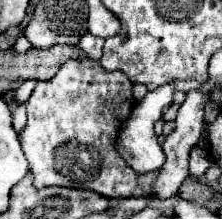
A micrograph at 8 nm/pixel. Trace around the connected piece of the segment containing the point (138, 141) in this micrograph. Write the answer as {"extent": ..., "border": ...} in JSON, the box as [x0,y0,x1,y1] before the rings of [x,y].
{"extent":[118,84,174,174],"border":[[[164,84],[154,92],[148,92],[146,98],[142,102],[138,102],[132,110],[132,116],[124,122],[124,126],[118,132],[118,150],[122,154],[122,158],[126,160],[126,164],[136,172],[136,174],[148,174],[148,172],[156,172],[160,170],[160,166],[164,164],[164,152],[162,146],[156,140],[154,134],[154,124],[156,120],[162,118],[162,110],[166,106],[170,106],[174,100],[174,86],[172,84]]]}

